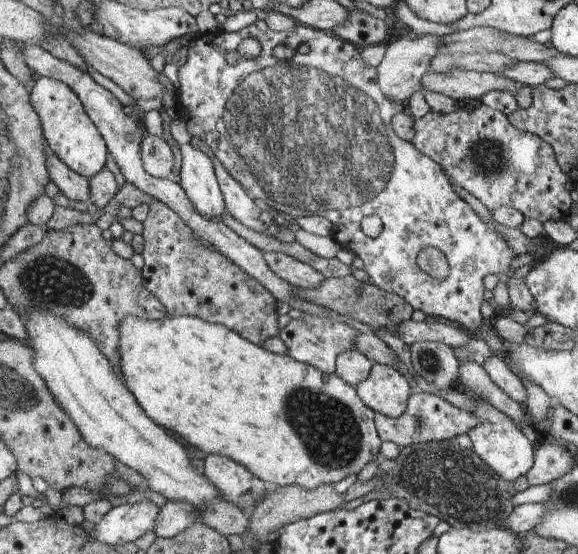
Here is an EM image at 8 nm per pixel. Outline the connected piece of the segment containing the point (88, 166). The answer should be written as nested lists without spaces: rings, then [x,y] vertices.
[[[38,77],[32,87],[32,107],[42,121],[46,147],[56,153],[56,157],[72,171],[90,181],[104,170],[108,161],[107,141],[98,133],[99,129],[96,129],[95,123],[87,115],[82,101],[67,84],[56,79]]]

